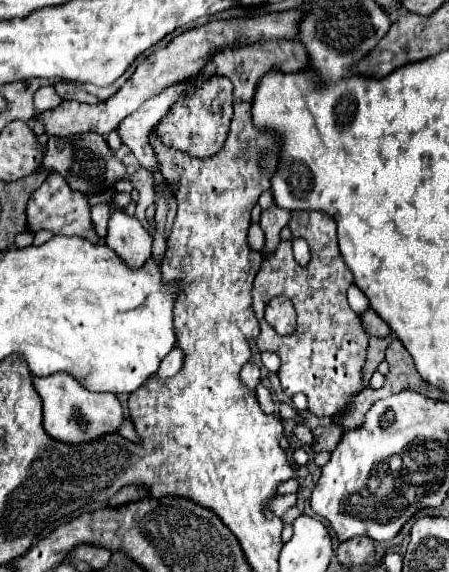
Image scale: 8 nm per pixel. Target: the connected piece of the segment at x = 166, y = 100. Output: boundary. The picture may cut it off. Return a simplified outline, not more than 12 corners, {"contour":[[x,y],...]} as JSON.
{"contour":[[188,78],[146,100],[116,128],[144,168],[158,168],[148,132],[184,94]]}

